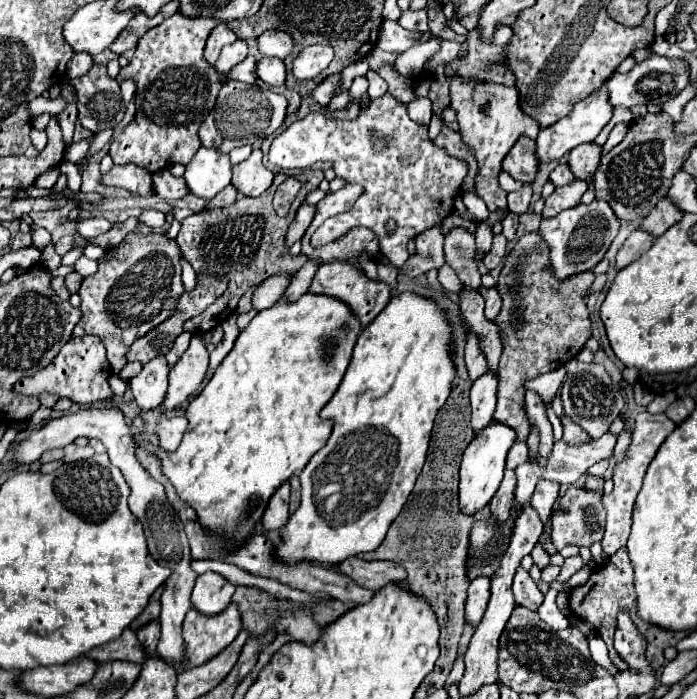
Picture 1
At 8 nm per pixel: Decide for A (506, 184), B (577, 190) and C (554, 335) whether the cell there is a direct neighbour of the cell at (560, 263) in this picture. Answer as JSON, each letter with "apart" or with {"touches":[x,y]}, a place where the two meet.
{"A":"apart","B":{"touches":[562,210]},"C":{"touches":[553,266]}}

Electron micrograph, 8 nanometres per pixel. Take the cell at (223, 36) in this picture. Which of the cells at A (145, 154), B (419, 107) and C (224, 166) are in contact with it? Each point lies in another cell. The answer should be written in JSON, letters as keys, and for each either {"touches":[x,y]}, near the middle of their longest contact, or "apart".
{"A":{"touches":[205,45]},"B":"apart","C":"apart"}

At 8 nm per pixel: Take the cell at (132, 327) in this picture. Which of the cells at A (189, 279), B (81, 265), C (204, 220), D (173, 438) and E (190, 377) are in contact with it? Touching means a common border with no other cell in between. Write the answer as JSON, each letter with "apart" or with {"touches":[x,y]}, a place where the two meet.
{"A":{"touches":[181,275]},"B":{"touches":[93,273]},"C":{"touches":[179,248]},"D":"apart","E":"apart"}

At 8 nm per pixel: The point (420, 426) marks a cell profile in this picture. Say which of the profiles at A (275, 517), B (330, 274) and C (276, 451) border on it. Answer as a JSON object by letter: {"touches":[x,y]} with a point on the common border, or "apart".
{"A":{"touches":[285,523]},"B":{"touches":[379,313]},"C":{"touches":[330,399]}}

